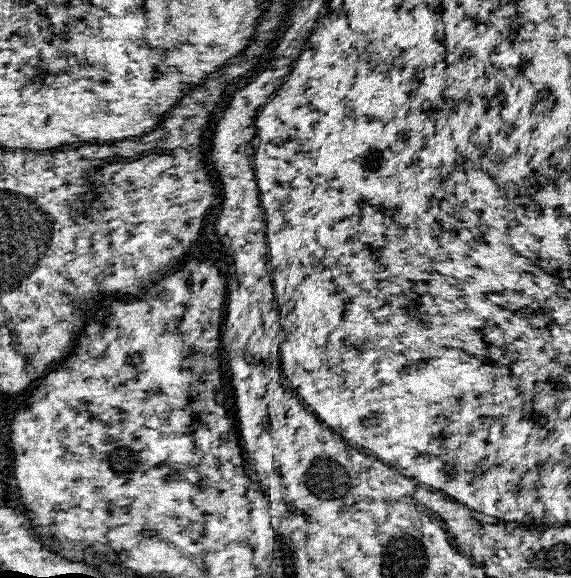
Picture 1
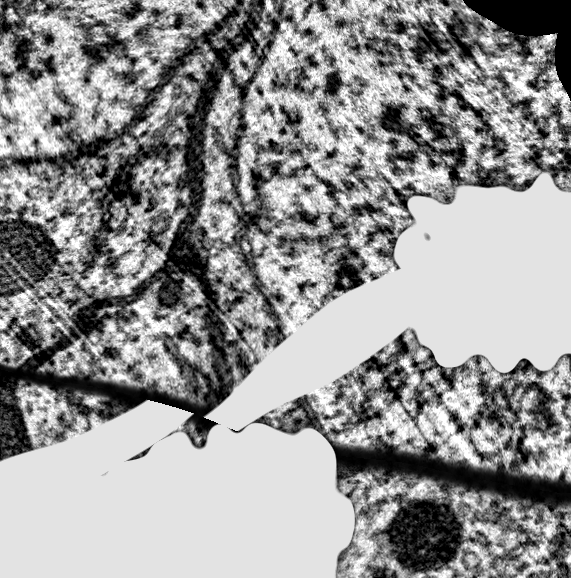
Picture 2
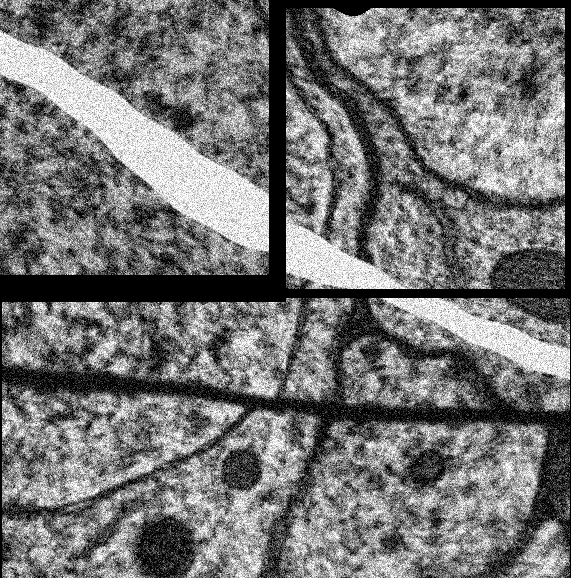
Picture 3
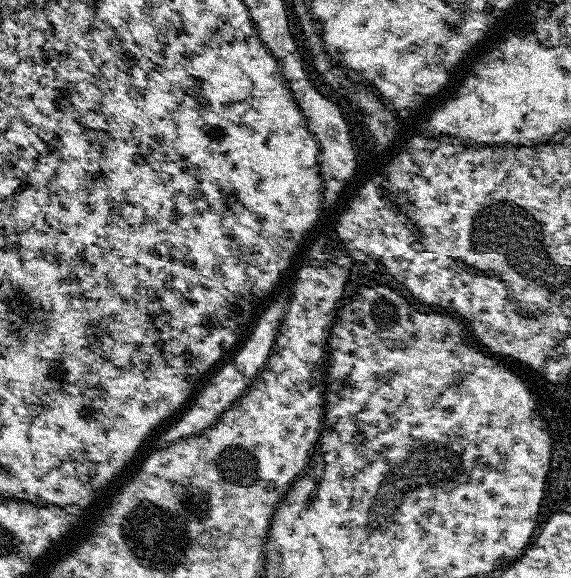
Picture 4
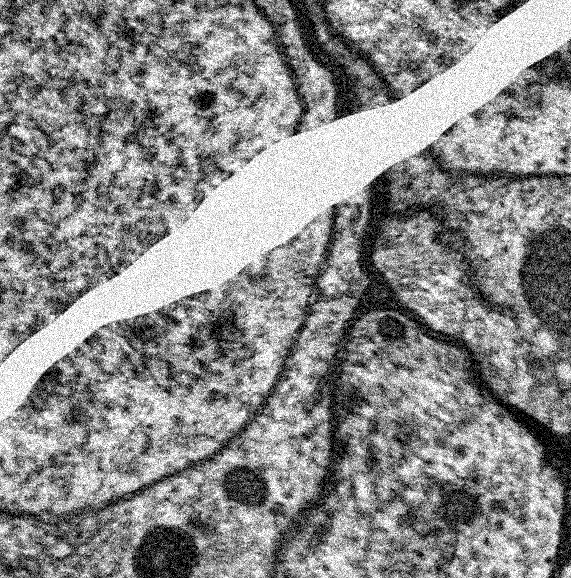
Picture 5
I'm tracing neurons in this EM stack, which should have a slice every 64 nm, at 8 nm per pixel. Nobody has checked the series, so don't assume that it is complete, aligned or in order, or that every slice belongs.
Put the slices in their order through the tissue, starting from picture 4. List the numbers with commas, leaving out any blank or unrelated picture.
4, 5, 2, 3, 1

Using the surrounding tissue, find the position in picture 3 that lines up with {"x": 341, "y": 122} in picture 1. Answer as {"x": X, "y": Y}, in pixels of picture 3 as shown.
{"x": 220, "y": 77}

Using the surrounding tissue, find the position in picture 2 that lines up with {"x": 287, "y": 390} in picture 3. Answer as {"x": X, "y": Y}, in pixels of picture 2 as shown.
{"x": 265, "y": 322}

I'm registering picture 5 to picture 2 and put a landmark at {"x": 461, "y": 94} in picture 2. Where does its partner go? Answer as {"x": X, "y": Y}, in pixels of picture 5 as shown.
{"x": 101, "y": 72}

